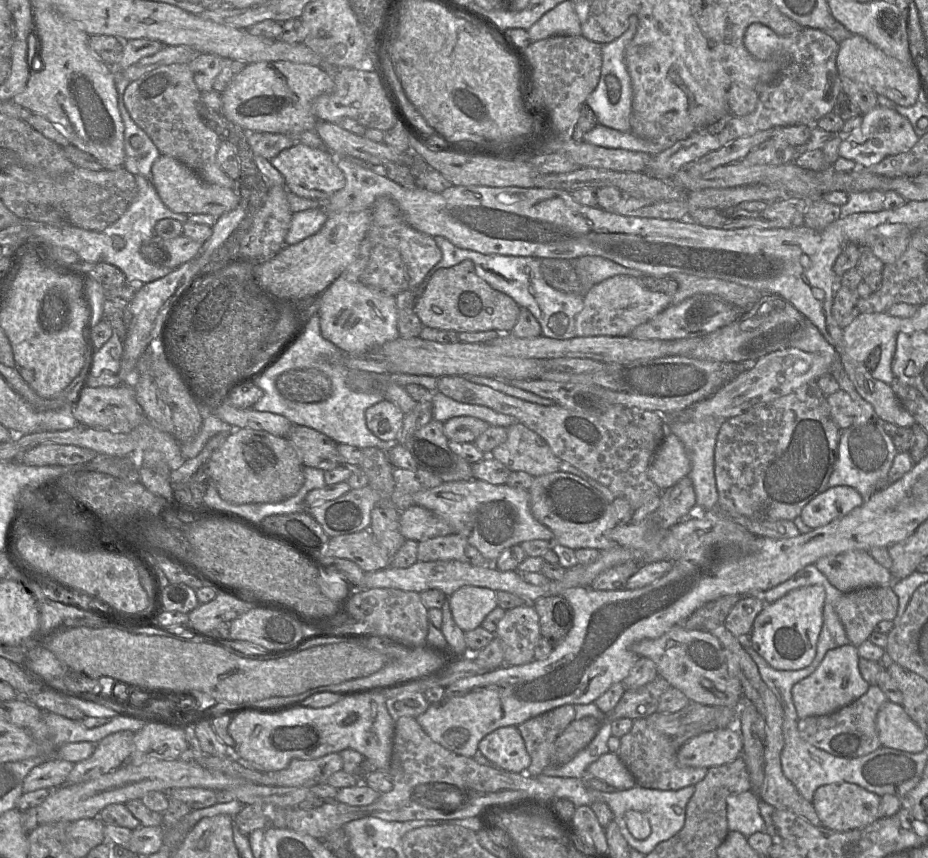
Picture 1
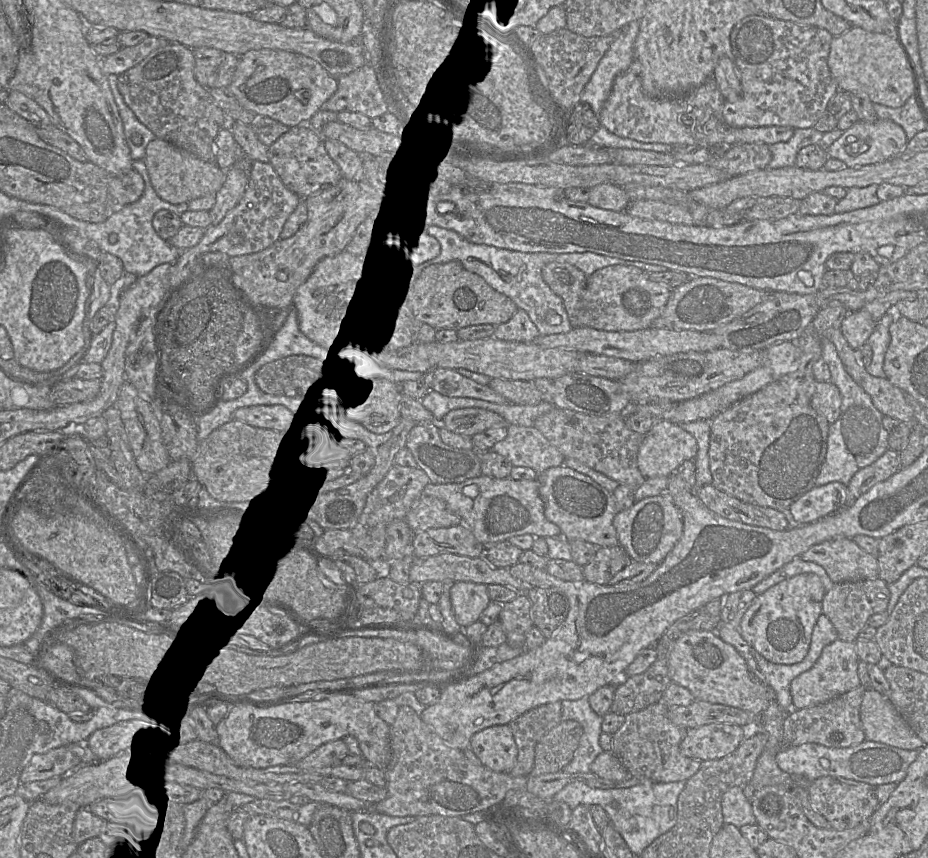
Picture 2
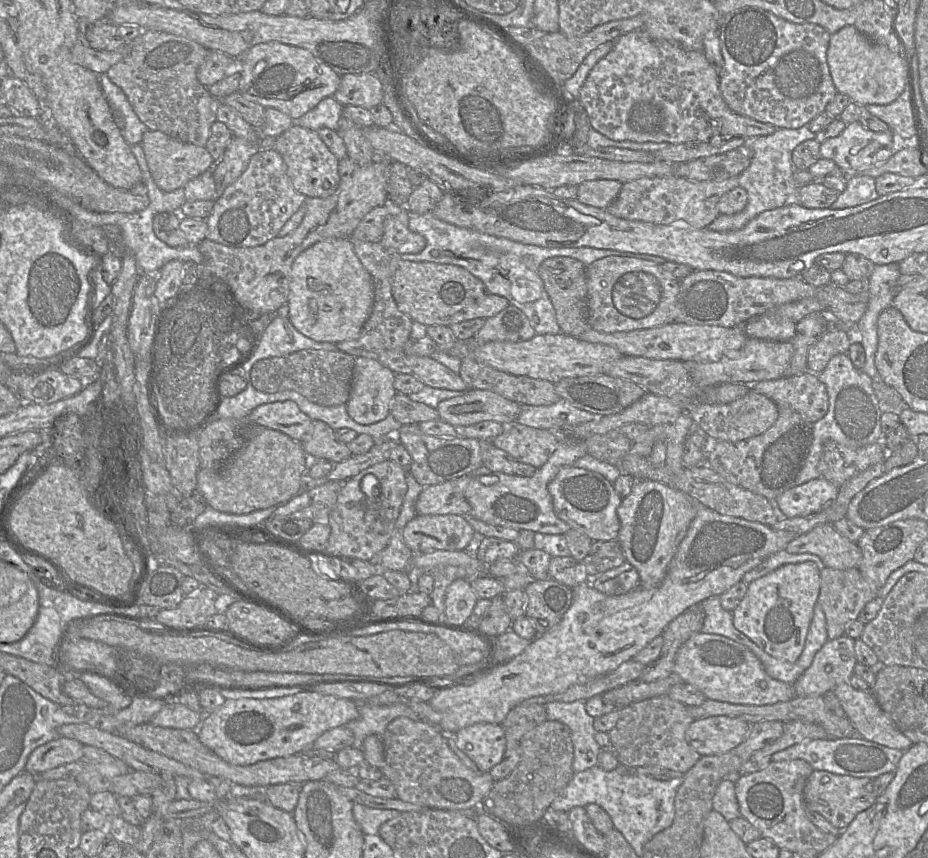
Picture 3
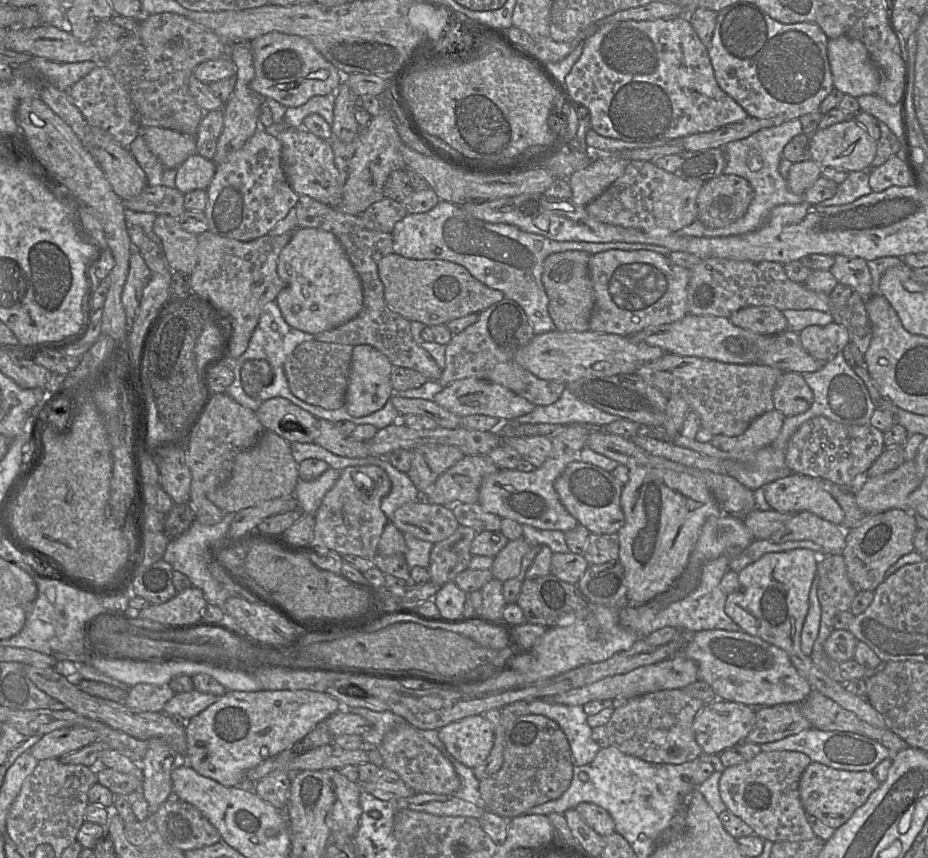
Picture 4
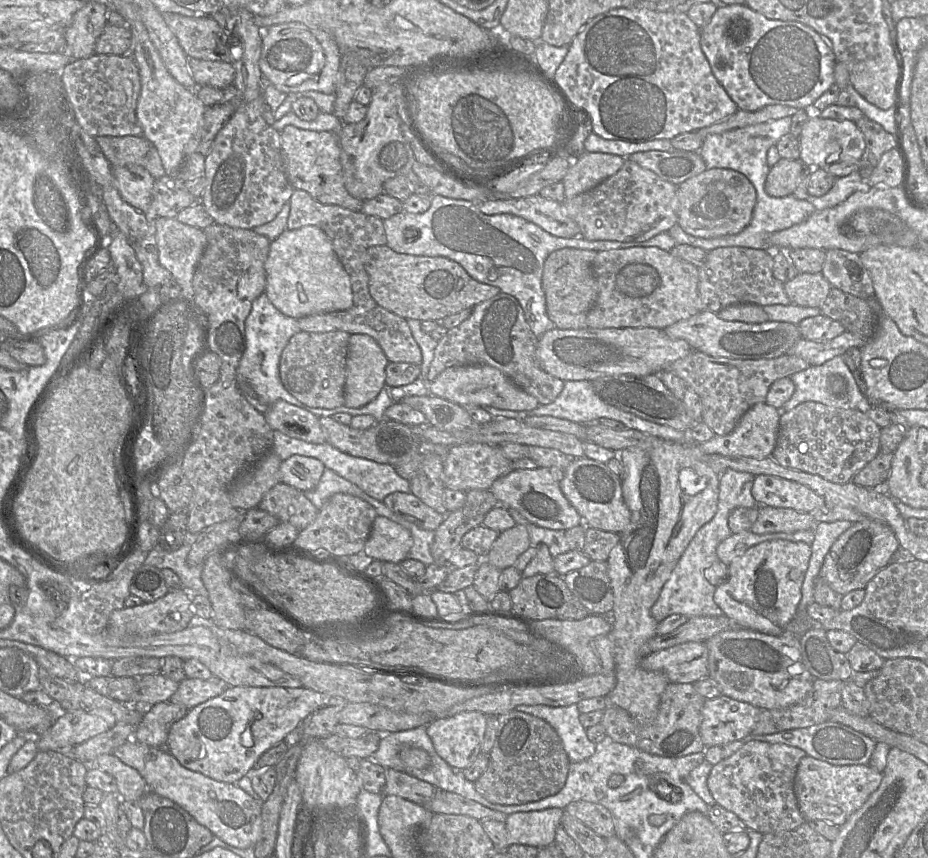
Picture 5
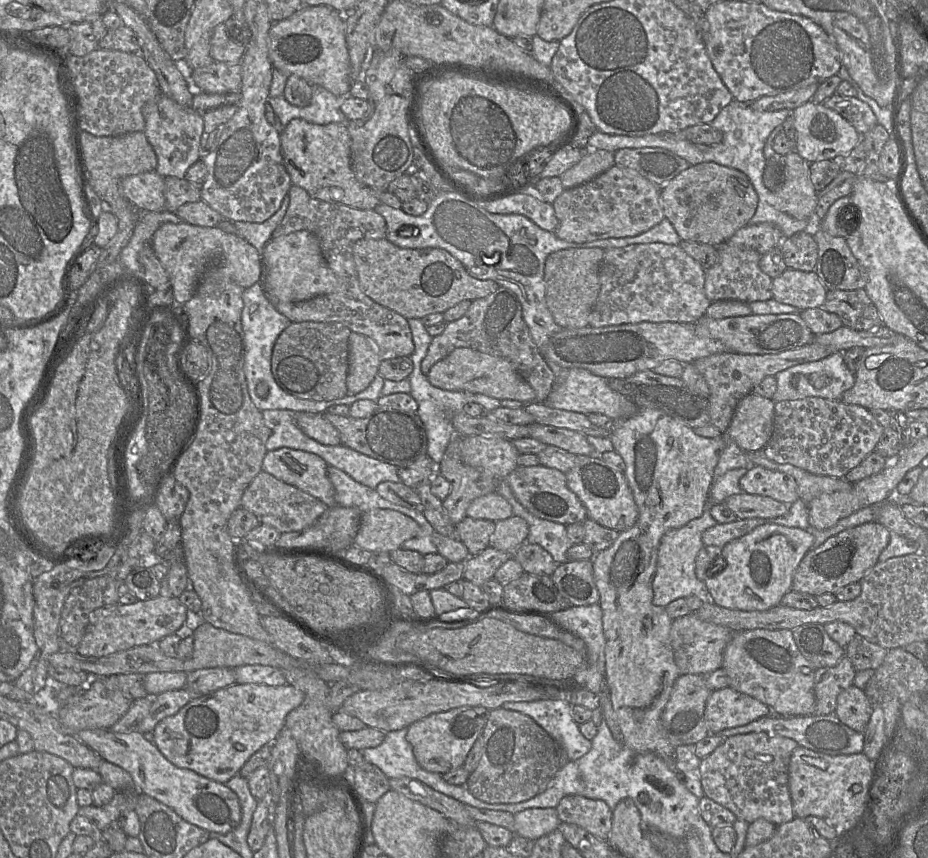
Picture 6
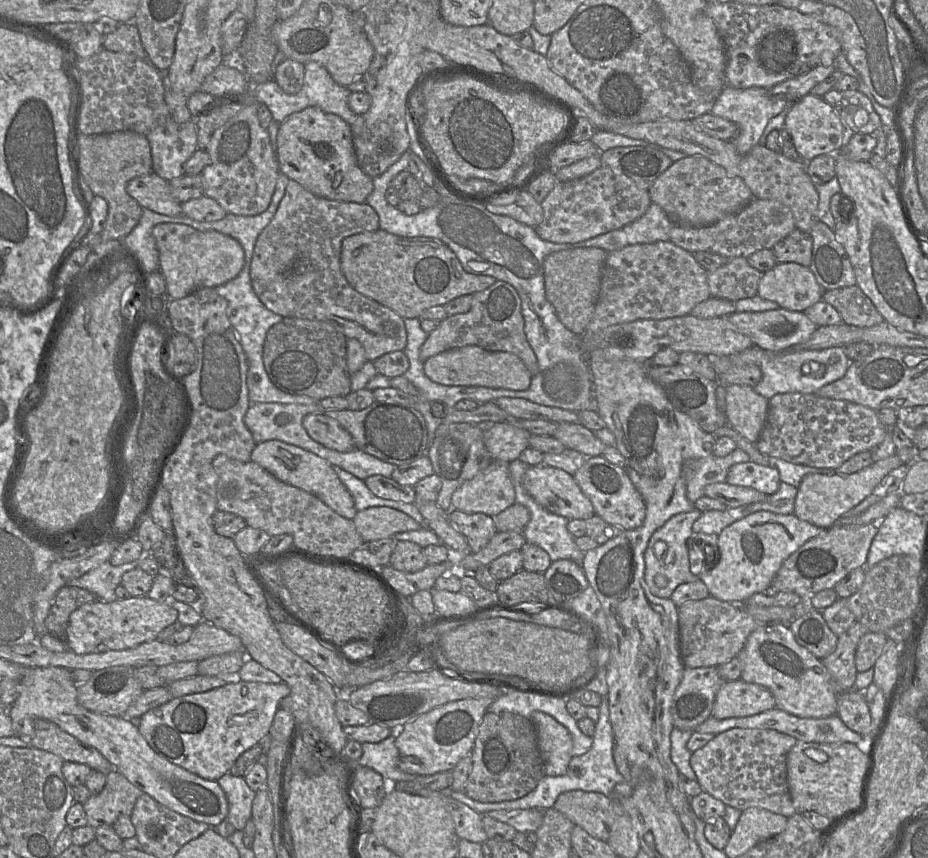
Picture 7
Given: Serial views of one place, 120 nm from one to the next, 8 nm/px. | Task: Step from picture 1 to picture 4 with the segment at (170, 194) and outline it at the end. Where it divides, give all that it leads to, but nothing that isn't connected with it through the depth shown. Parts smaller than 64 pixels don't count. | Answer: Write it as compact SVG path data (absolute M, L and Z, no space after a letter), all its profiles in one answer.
M144 127L140 135L153 155L168 168L176 169L189 156L197 154L196 136L162 127Z

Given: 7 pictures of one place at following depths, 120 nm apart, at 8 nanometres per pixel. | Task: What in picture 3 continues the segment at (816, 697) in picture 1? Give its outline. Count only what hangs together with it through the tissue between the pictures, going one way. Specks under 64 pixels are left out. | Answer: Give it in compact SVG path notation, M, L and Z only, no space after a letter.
M847 635L829 639L811 665L793 684L795 697L824 696L841 683L849 683L857 663L855 640Z

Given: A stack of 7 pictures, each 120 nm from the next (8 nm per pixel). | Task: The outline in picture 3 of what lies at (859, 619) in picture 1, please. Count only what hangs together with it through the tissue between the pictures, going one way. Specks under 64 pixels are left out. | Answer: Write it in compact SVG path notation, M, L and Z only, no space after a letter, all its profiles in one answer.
M825 566L820 570L818 603L826 617L828 639L844 635L846 626L857 620L865 605L878 596L878 590L863 577L858 568L834 569Z

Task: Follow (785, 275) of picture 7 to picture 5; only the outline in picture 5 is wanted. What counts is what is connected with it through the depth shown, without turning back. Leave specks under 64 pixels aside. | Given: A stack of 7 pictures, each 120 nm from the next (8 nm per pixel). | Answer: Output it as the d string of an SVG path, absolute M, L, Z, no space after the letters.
M800 273L784 283L791 303L797 306L820 308L832 286L821 273Z

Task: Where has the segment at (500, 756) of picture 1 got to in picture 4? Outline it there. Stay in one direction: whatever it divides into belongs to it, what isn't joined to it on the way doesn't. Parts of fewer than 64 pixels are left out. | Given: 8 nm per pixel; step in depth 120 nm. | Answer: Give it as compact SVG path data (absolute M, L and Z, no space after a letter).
M484 715L465 717L438 730L448 752L474 769L489 756L495 741L491 722Z

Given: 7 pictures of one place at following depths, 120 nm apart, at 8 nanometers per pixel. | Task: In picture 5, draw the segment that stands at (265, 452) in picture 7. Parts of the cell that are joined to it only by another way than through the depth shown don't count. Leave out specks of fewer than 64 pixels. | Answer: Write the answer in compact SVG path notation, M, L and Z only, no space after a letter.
M292 455L280 465L280 482L302 492L310 491L318 485L324 470L317 458Z

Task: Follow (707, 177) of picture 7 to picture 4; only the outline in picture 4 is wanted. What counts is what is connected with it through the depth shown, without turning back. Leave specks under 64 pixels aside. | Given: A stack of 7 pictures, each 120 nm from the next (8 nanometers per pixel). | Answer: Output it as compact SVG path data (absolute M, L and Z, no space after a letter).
M723 173L702 184L697 198L697 220L710 228L729 226L745 215L753 197L746 179Z

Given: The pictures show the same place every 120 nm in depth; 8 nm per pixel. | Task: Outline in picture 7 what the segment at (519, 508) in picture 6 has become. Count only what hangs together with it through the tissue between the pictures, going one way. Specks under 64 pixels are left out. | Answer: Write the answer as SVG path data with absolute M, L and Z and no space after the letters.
M520 458L509 464L509 475L514 486L516 503L525 506L530 511L530 521L523 530L526 543L537 545L545 550L550 556L552 562L566 559L571 560L582 567L585 552L577 547L575 543L576 538L573 537L567 529L569 519L553 514L544 509L525 489L523 485L523 477L529 467L530 466L524 463Z

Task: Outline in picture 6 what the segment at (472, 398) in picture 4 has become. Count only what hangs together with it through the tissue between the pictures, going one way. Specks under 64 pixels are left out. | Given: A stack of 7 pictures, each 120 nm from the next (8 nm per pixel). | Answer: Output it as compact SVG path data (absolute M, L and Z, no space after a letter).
M472 348L454 349L431 367L427 379L430 384L443 390L480 393L496 399L517 400L524 404L536 401L535 391L511 362Z

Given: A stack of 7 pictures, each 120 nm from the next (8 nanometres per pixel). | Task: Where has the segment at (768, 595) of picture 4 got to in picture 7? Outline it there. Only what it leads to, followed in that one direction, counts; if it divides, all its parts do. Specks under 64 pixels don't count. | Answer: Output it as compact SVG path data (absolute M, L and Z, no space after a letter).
M757 511L735 521L718 535L719 561L711 569L704 562L699 578L711 596L734 604L745 604L755 593L768 589L783 562L805 542L823 533L795 514L783 515Z

